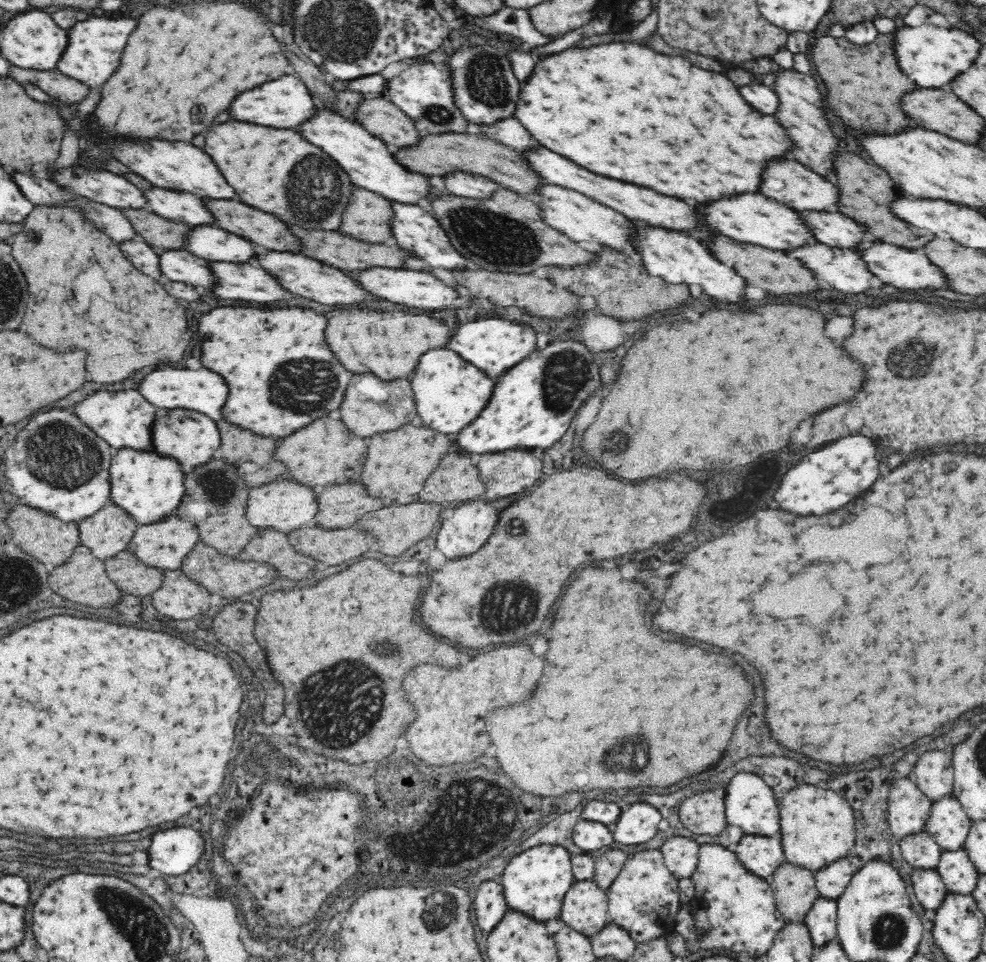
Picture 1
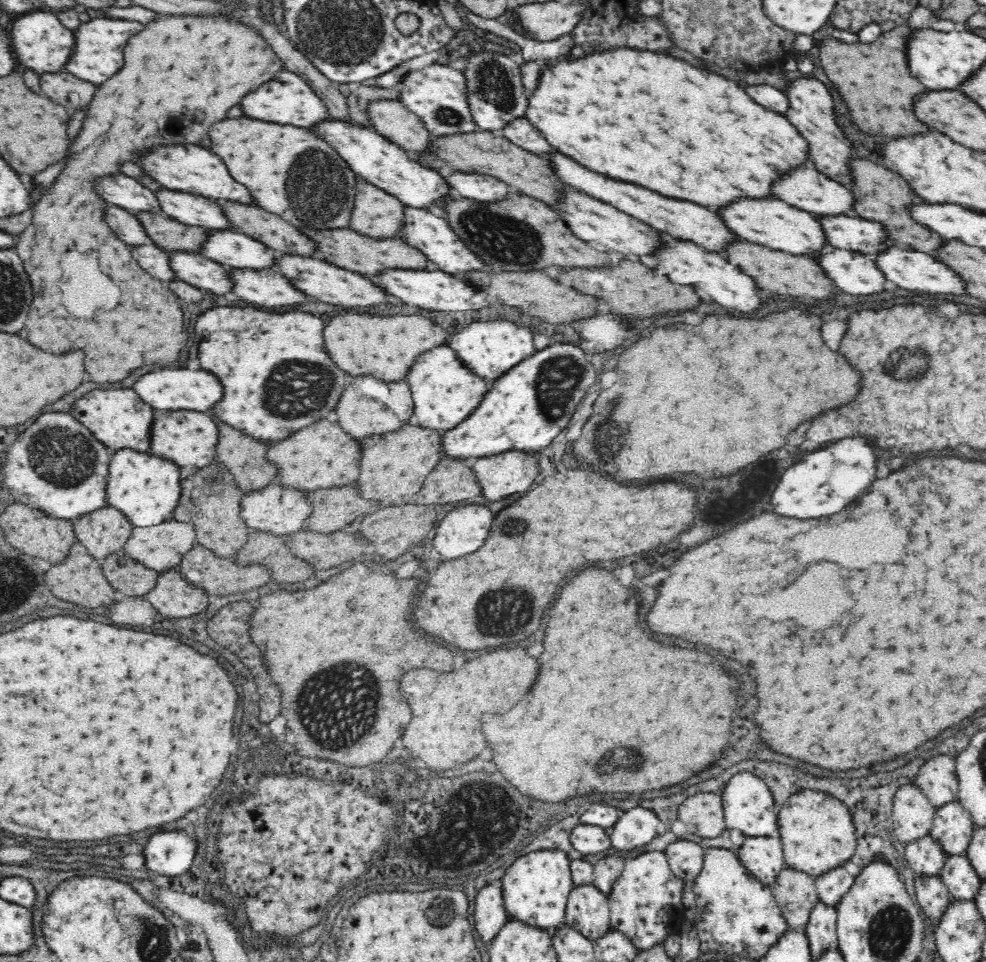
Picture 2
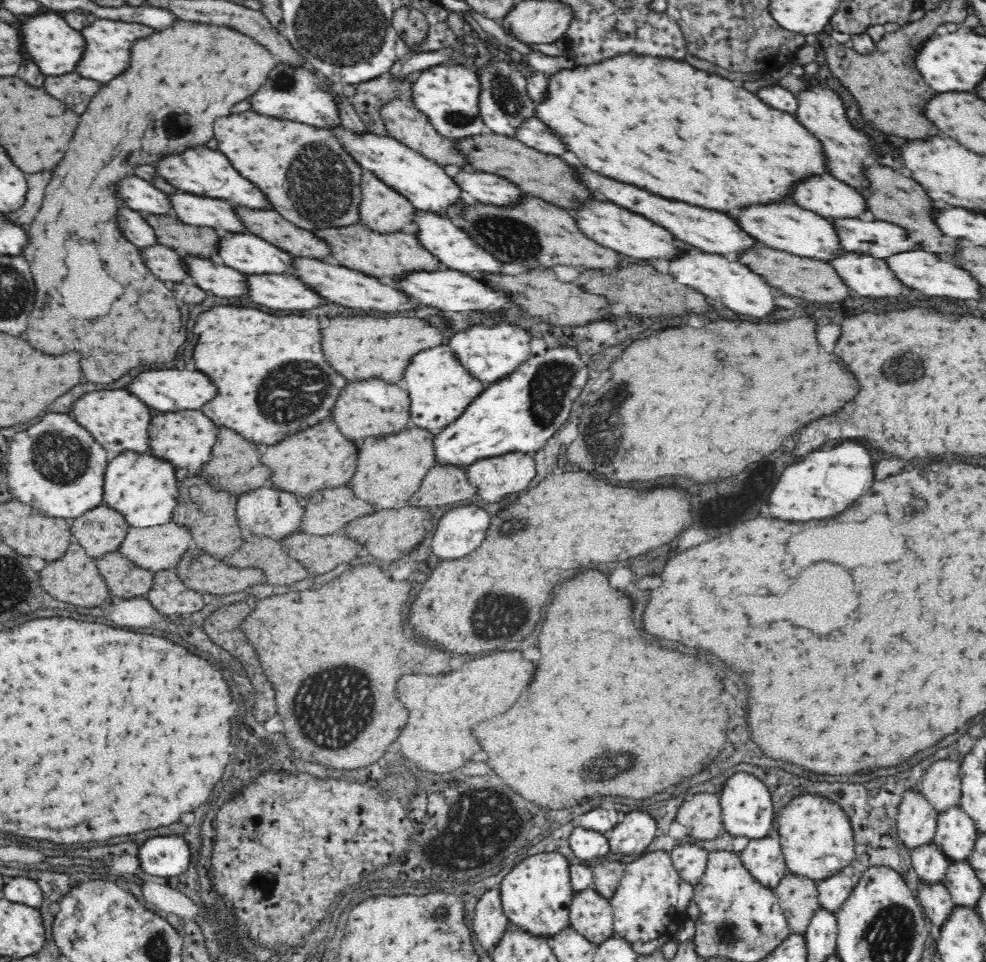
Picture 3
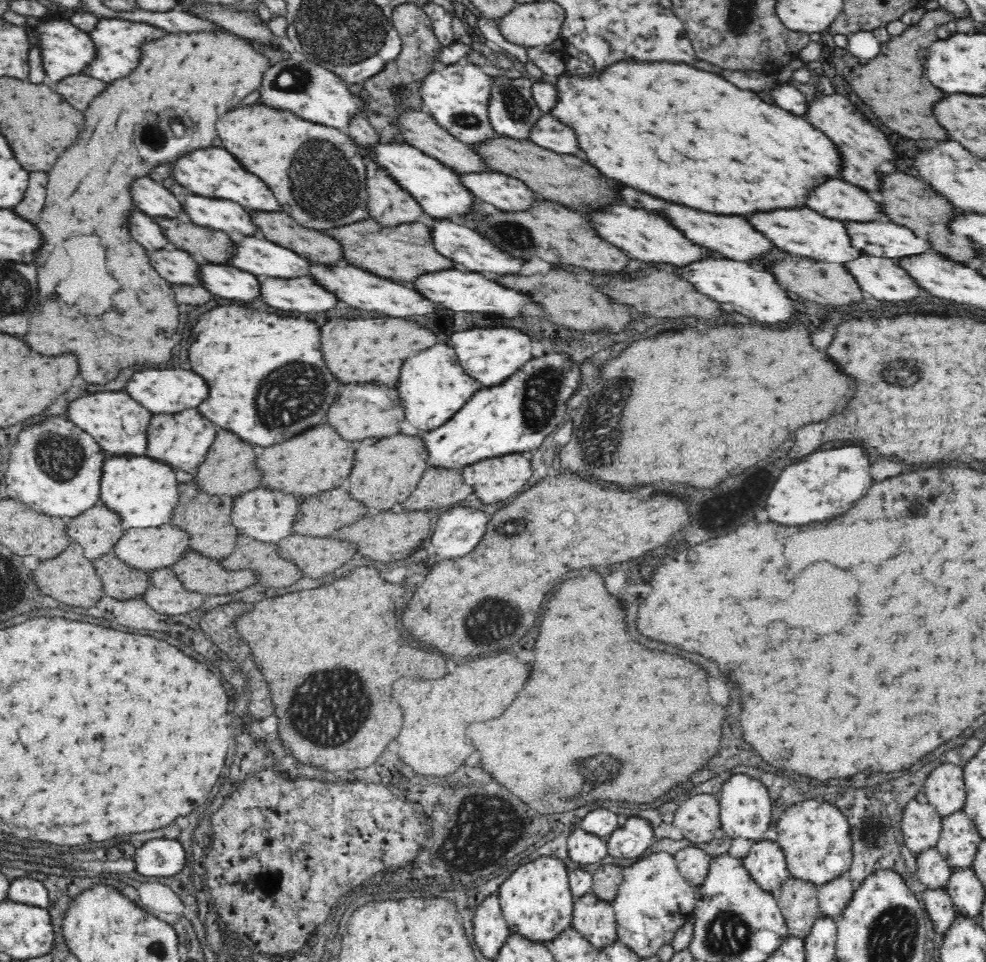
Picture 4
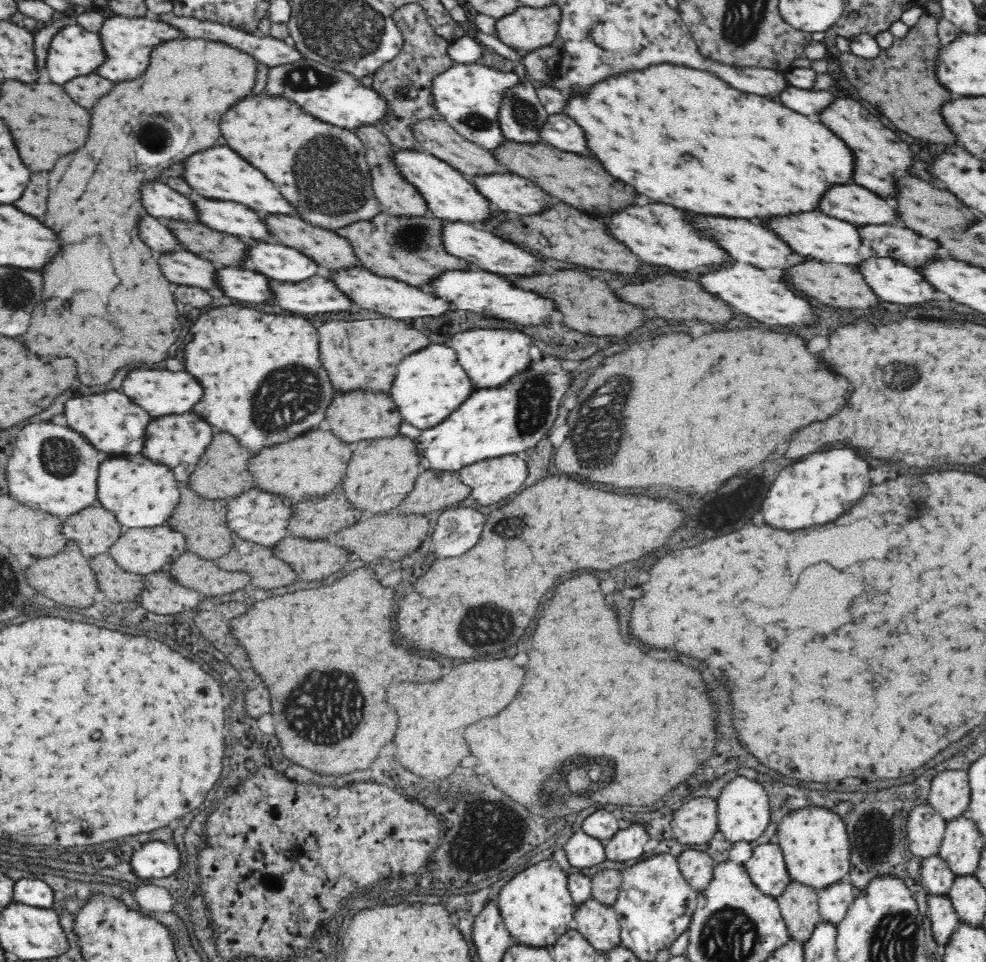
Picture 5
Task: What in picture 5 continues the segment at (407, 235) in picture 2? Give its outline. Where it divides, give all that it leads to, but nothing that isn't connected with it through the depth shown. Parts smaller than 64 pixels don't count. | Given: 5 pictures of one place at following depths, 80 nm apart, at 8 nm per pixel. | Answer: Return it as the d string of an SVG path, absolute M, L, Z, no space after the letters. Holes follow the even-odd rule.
M447 221L446 228L442 230L442 239L446 244L446 251L458 256L458 258L466 258L476 266L482 266L490 272L496 270L496 274L522 274L522 276L532 276L538 272L544 272L544 262L540 256L522 250L518 243L510 241L508 238L501 236L501 234L492 234L486 230L478 230L472 224L454 224L454 222Z

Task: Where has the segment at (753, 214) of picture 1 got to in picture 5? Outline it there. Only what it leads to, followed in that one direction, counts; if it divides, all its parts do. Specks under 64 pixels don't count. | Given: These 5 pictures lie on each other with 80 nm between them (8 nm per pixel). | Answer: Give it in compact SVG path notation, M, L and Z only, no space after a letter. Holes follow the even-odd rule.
M806 212L798 216L790 216L786 220L770 220L768 224L774 228L790 246L800 252L814 256L824 262L836 262L836 264L862 264L868 258L874 258L876 252L864 244L860 227L851 222L844 222L832 216L826 216L824 212Z

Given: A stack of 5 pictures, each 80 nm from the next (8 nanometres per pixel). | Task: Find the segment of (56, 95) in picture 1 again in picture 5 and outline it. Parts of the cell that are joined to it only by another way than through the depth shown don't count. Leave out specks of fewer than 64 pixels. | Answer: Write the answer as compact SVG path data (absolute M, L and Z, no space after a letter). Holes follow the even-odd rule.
M92 74L92 76L74 78L72 82L68 82L66 92L70 92L70 96L74 96L74 100L78 100L78 104L82 104L84 108L92 108L98 102L98 98L108 96L108 92L112 92L114 86L116 84L112 80Z

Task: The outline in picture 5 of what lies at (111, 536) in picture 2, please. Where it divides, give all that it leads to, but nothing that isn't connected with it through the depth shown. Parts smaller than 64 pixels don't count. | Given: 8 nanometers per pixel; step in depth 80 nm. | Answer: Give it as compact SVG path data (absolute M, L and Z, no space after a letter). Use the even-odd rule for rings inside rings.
M84 508L82 512L62 519L62 536L74 540L84 556L96 556L110 548L118 538L120 528L104 508Z

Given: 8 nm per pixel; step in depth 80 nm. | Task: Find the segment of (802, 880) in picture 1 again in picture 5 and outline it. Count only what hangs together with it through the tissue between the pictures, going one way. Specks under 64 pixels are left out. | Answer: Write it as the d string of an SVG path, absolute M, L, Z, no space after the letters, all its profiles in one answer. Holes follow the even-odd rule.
M792 881L776 900L791 939L802 944L810 940L814 929L823 922L817 892Z

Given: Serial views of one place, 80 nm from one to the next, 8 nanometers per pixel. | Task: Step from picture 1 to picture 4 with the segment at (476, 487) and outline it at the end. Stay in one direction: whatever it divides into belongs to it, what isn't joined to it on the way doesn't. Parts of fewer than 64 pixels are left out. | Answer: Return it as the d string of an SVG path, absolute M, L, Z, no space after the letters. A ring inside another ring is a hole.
M430 468L422 474L416 490L410 494L410 498L402 504L404 510L428 511L428 504L442 508L464 500L468 494L472 494L472 488L464 484L460 472L442 472L440 468Z

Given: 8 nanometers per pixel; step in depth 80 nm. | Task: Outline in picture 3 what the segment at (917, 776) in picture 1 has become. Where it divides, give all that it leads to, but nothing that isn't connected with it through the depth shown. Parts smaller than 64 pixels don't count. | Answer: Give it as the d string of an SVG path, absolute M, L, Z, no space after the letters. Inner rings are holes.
M950 760L932 764L918 782L917 790L939 814L961 807L961 764Z

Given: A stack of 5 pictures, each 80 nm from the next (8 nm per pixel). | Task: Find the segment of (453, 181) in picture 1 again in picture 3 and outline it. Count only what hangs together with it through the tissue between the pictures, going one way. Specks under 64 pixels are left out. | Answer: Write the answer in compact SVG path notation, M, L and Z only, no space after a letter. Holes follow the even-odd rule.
M461 170L455 174L454 180L457 181L458 186L462 190L469 192L480 203L492 204L495 207L517 207L522 202L522 198L527 196L526 192L514 183L514 181L497 174L490 174L480 170L472 173Z

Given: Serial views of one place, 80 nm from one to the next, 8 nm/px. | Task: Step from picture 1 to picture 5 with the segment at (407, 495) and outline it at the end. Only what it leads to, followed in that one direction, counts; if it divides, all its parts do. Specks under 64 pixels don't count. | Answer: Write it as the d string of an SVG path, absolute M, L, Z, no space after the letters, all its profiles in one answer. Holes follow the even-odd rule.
M390 438L390 440L364 440L358 442L350 460L346 478L342 482L344 496L352 504L354 510L368 510L368 512L386 512L388 508L398 506L398 502L412 490L416 476L420 474L418 468L418 452L410 438Z

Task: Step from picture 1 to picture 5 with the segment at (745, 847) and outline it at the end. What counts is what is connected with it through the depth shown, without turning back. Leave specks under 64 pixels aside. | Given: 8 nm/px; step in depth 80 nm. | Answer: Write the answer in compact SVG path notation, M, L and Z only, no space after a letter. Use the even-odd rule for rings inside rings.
M768 842L754 847L744 867L755 887L766 897L778 899L793 881L778 844Z

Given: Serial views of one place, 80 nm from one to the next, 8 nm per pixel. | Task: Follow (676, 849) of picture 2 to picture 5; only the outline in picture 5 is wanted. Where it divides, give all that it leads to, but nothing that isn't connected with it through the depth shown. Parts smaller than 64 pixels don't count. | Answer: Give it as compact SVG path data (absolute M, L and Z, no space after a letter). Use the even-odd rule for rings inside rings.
M688 849L677 856L677 861L684 878L694 891L701 894L709 888L716 864L709 854L696 849Z

